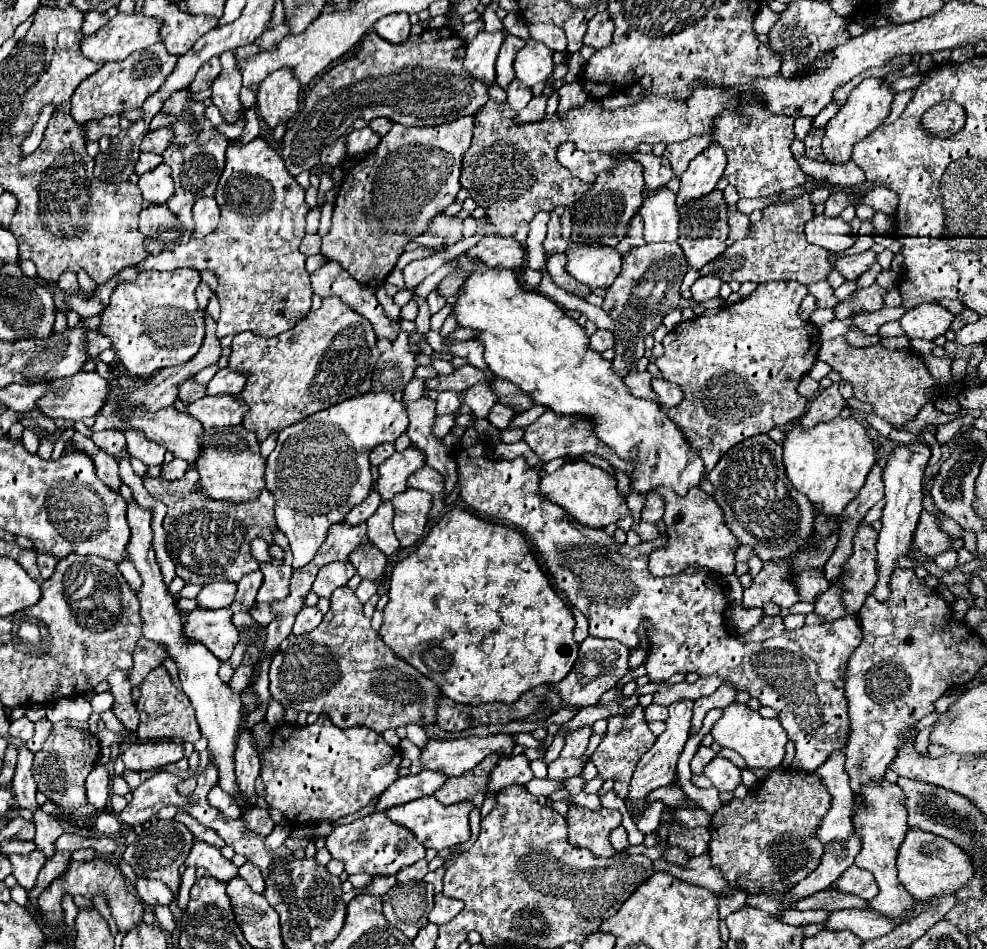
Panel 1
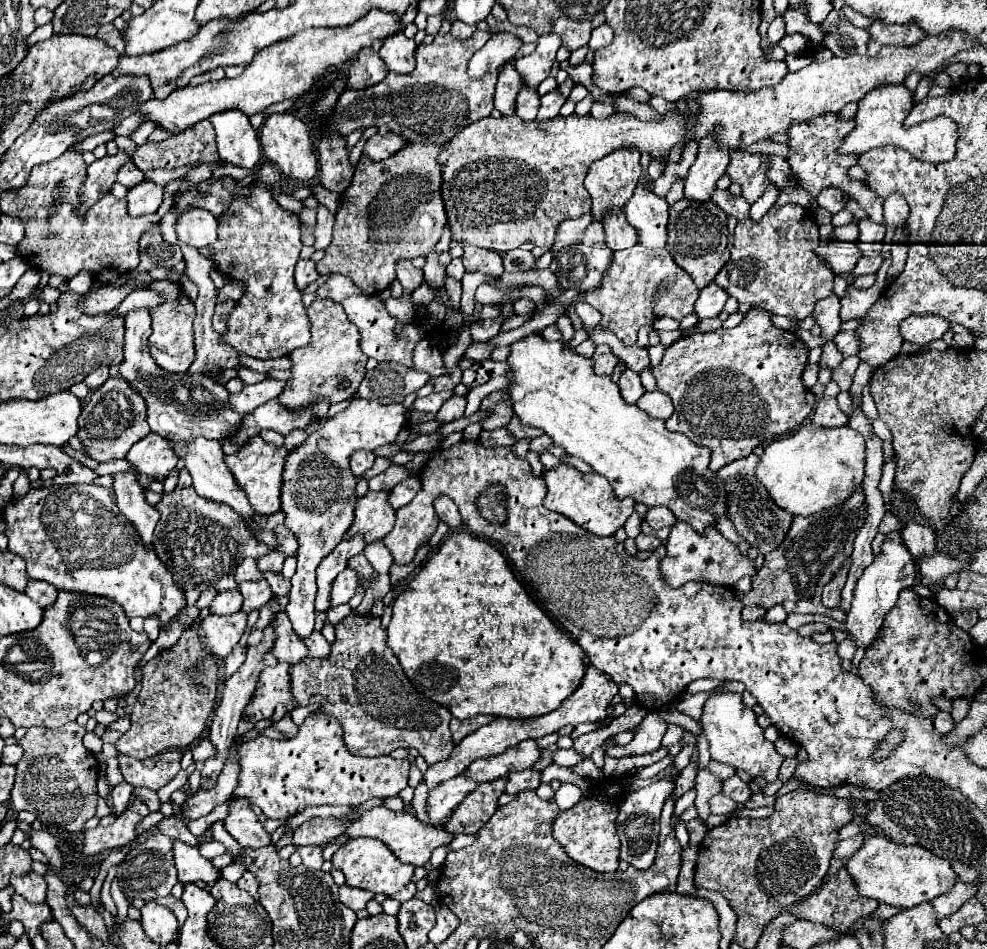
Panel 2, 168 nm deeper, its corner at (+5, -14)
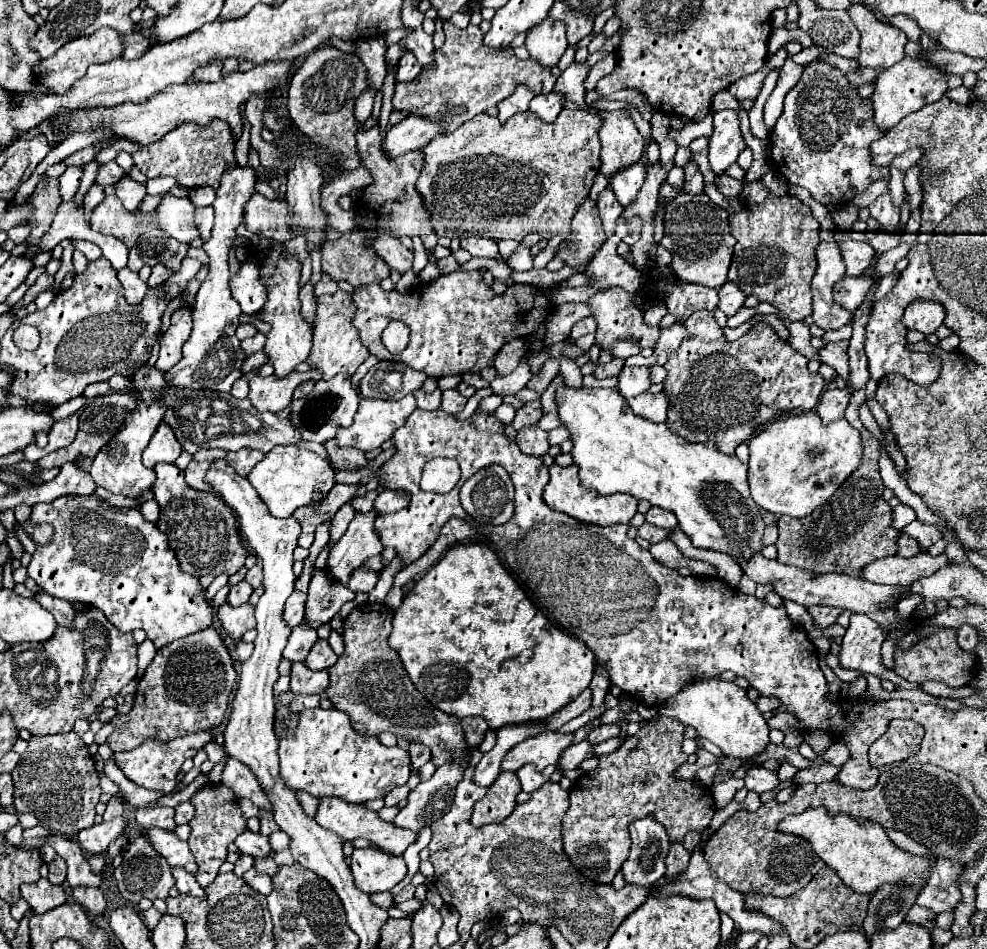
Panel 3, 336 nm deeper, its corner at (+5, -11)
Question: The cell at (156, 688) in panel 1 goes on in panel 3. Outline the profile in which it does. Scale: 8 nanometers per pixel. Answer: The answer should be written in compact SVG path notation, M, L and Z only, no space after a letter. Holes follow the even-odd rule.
M209 627L169 643L157 651L155 659L147 665L145 675L139 679L131 713L111 719L115 727L121 725L125 729L123 733L115 731L107 739L109 747L119 753L135 749L147 739L171 741L175 737L219 727L225 721L235 679L237 671L233 659L217 629Z

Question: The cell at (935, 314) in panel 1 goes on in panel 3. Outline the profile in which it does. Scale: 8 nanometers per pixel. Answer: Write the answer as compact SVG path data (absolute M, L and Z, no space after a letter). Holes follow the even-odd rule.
M917 299L915 303L909 303L903 315L903 323L907 329L917 329L921 333L935 333L939 325L943 325L945 309L937 301L929 299Z

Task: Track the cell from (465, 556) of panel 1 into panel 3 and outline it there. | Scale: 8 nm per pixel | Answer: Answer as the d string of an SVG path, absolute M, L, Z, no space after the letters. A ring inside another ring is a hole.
M461 543L455 545L453 549L449 549L427 573L425 577L413 587L413 591L403 599L403 605L395 611L393 617L393 631L389 635L389 645L399 653L403 667L409 673L409 679L413 681L413 685L417 687L417 691L437 709L445 711L447 715L455 715L459 719L463 717L473 717L479 715L487 721L487 725L495 731L503 725L509 723L525 723L525 721L535 721L535 719L545 719L549 715L553 715L555 711L559 711L561 707L565 707L571 699L575 699L583 689L589 687L591 677L593 677L593 669L595 669L595 657L591 655L591 649L585 643L579 643L577 639L565 635L561 629L557 629L555 625L549 623L549 619L527 599L525 591L513 581L513 577L505 571L505 567L499 563L497 555L479 543Z

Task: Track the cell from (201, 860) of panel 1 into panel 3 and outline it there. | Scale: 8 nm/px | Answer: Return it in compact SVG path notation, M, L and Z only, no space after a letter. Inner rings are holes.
M149 827L149 829L141 829L137 835L147 837L149 843L155 847L155 851L159 851L159 855L163 855L171 867L183 867L193 875L197 873L195 857L191 855L187 841L181 841L173 831Z

